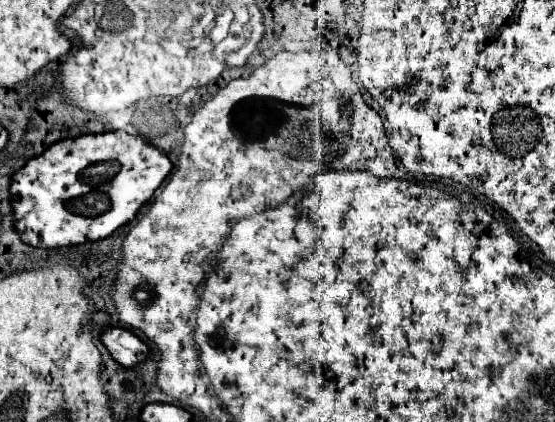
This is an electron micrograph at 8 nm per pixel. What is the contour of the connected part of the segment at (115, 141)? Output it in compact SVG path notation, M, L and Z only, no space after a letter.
M106 131L62 139L14 173L10 193L16 215L16 231L32 247L66 247L104 239L138 215L140 207L150 201L152 193L172 173L172 169L174 165L162 149L126 131Z

